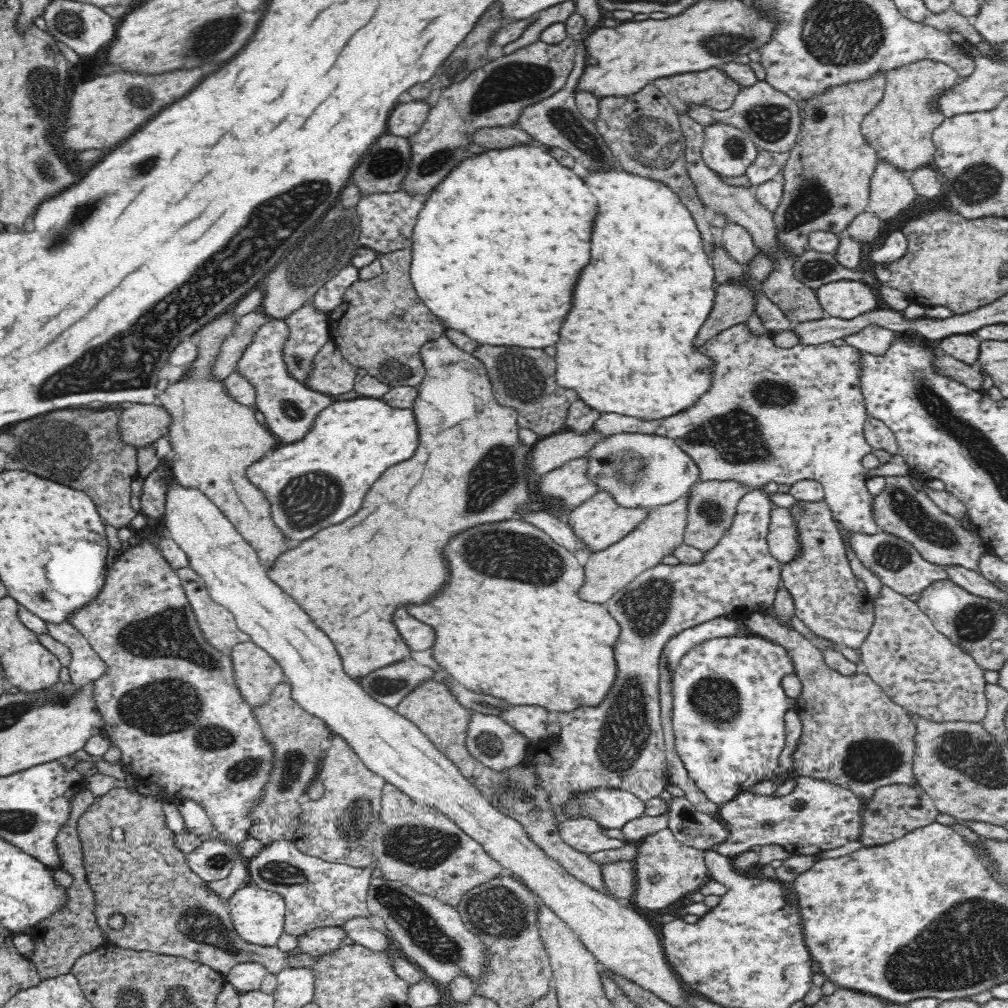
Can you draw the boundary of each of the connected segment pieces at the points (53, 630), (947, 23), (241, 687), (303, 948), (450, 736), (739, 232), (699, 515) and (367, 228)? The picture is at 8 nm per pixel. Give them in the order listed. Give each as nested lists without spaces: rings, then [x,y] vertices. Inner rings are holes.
[[[46,622],[47,633],[64,643],[71,650],[71,663],[66,667],[66,678],[78,690],[95,681],[107,668],[98,653],[78,632],[76,627],[66,622]]]
[[[952,8],[944,10],[944,12],[929,12],[922,23],[936,28],[936,30],[940,30],[940,32],[946,33],[948,36],[953,33],[960,34],[965,41],[973,45],[983,40],[980,34],[976,33],[976,29],[974,29],[970,19],[955,12]]]
[[[252,641],[237,644],[230,657],[237,689],[252,709],[264,706],[275,685],[287,681],[281,666]]]
[[[326,927],[308,931],[297,937],[299,954],[309,954],[310,957],[324,957],[324,954],[336,952],[344,946],[348,938],[348,931],[344,927]]]
[[[428,680],[428,682],[420,684],[416,690],[407,694],[402,702],[394,707],[394,710],[404,718],[415,722],[436,749],[458,767],[464,778],[473,780],[477,774],[479,763],[465,747],[468,721],[472,714],[452,696],[443,682]]]
[[[731,223],[719,232],[719,244],[734,262],[742,264],[745,268],[752,264],[752,260],[759,254],[754,246],[751,234],[739,224]]]
[[[700,481],[694,484],[692,494],[689,496],[688,521],[683,534],[683,543],[702,552],[712,550],[720,542],[724,531],[732,526],[738,501],[748,491],[745,485],[735,481]]]
[[[401,190],[392,194],[370,194],[362,197],[355,206],[360,225],[358,244],[378,253],[410,248],[414,225],[427,196],[406,194]]]

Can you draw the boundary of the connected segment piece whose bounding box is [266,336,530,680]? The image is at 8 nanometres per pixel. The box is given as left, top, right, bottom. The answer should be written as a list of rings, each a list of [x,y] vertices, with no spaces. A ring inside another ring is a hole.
[[[445,336],[426,342],[421,346],[419,355],[425,368],[425,377],[418,385],[417,396],[430,406],[412,406],[418,426],[416,454],[408,462],[388,468],[380,480],[374,482],[372,490],[368,490],[360,510],[352,518],[338,526],[320,530],[314,538],[308,538],[296,548],[282,552],[276,562],[266,567],[268,578],[286,594],[290,594],[320,626],[320,630],[330,636],[336,650],[340,652],[343,669],[351,679],[362,679],[384,666],[410,658],[410,648],[396,632],[390,616],[400,604],[426,602],[426,596],[434,594],[442,586],[442,580],[446,580],[448,574],[440,548],[454,532],[482,522],[516,519],[518,508],[529,503],[528,474],[525,470],[529,467],[527,460],[530,447],[518,443],[517,410],[501,405],[492,396],[492,382],[488,382],[483,362],[452,344]],[[434,410],[438,410],[446,422],[428,422],[434,418]]]

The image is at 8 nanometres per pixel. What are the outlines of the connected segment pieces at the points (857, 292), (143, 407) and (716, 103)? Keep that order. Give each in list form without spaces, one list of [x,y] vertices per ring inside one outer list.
[[[836,280],[822,284],[815,293],[826,315],[850,320],[878,306],[874,289],[856,280]]]
[[[134,404],[120,410],[117,422],[119,441],[142,450],[154,445],[158,438],[167,434],[169,414],[162,406],[153,404]]]
[[[720,67],[664,76],[652,82],[677,112],[687,112],[690,103],[703,104],[717,111],[728,110],[743,88]]]

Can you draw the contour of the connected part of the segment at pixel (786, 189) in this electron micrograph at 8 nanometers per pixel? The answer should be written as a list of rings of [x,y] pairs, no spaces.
[[[878,70],[872,77],[864,80],[853,80],[844,84],[829,86],[823,93],[815,94],[807,100],[802,110],[802,122],[799,137],[791,147],[782,170],[783,195],[781,203],[773,213],[774,223],[782,245],[798,258],[809,248],[808,235],[813,230],[841,232],[847,227],[852,217],[866,211],[869,205],[869,184],[874,167],[879,161],[876,147],[863,134],[863,120],[880,102],[885,89],[885,71]]]

